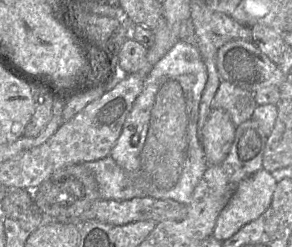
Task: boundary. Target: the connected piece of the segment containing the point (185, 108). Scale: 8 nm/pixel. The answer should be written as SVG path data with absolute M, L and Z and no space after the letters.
M180 40L153 66L151 71L146 75L143 89L136 98L131 111L128 113L123 124L121 134L110 151L110 156L113 160L128 174L135 186L141 190L142 197L148 196L156 199L172 199L185 205L191 201L193 191L209 165L198 133L199 105L207 80L207 68L197 46Z

